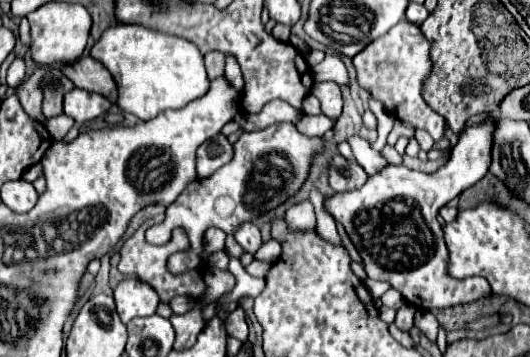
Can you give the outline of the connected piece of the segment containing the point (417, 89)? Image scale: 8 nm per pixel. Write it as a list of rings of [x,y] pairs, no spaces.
[[[403,19],[389,33],[371,41],[363,51],[353,57],[357,69],[357,83],[369,91],[375,101],[381,101],[385,111],[393,117],[411,123],[415,129],[427,131],[435,141],[445,135],[445,119],[441,119],[421,97],[425,79],[431,75],[433,63],[429,57],[431,43],[423,37],[419,25]]]

